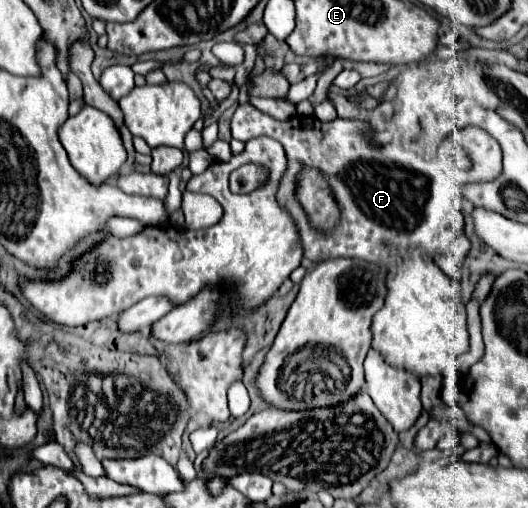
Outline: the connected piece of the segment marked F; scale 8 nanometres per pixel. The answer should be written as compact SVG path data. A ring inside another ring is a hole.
M249 103L239 105L231 121L233 139L249 141L265 135L283 145L289 165L279 181L277 203L291 213L299 231L303 255L311 263L319 263L329 257L359 257L371 263L393 265L397 261L397 253L389 251L389 245L397 245L401 249L411 245L423 247L429 257L435 257L437 253L457 253L457 261L463 261L471 245L463 235L463 215L459 207L461 187L471 181L489 181L501 173L501 145L497 145L489 133L483 133L483 129L467 125L449 135L449 155L439 155L439 161L425 161L411 151L395 147L379 149L363 137L365 129L371 127L351 119L321 123L317 117L295 115L287 121L279 121ZM457 145L461 145L471 159L471 167L467 171L455 167L453 151ZM303 163L327 173L333 195L339 201L341 221L327 235L309 227L303 209L293 197L295 177Z

